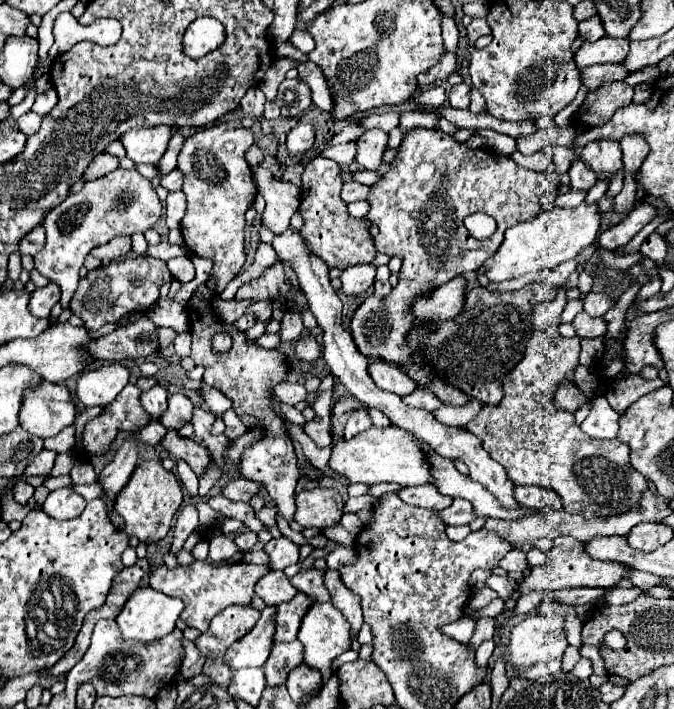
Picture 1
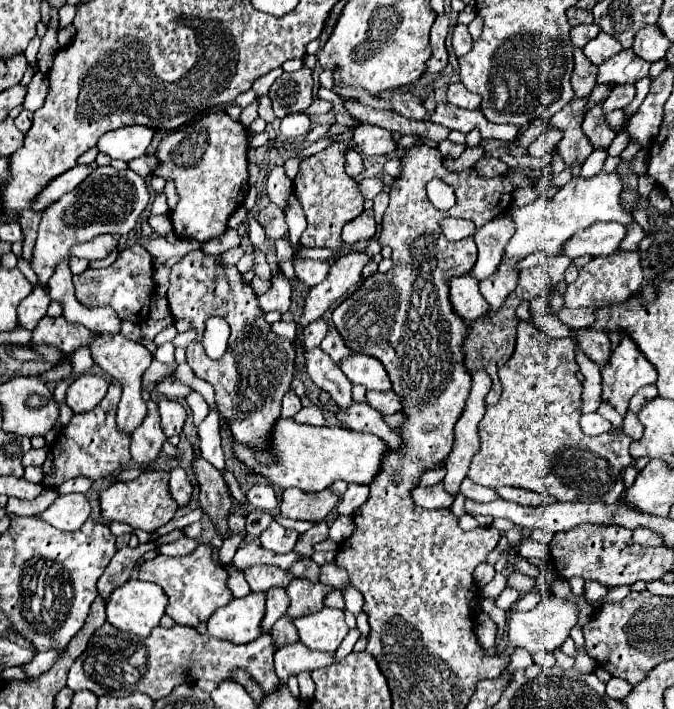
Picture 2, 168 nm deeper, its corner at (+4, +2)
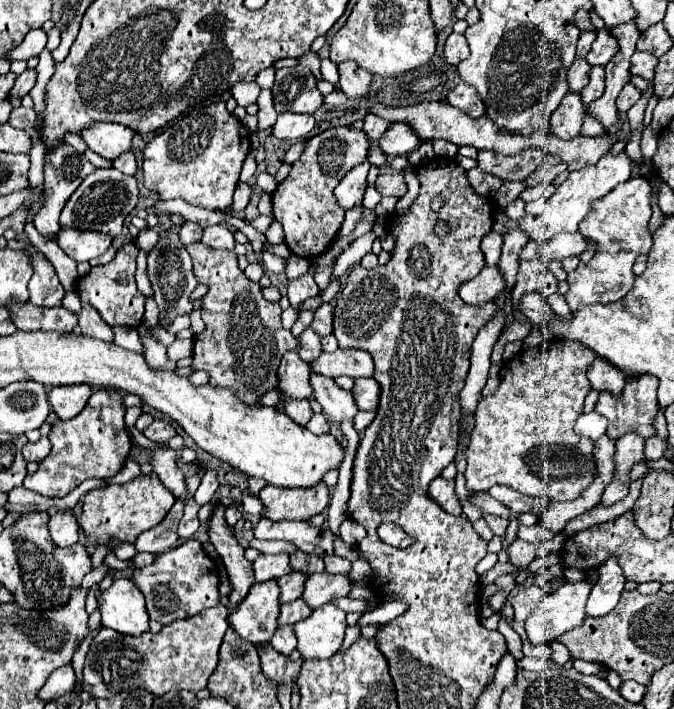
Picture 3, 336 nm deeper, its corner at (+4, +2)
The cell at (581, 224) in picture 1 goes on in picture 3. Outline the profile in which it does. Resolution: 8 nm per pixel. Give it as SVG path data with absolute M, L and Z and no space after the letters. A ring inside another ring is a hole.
M620 152L618 156L604 154L596 164L586 166L578 172L570 172L570 176L558 186L556 194L550 198L540 198L526 204L526 214L518 220L518 228L530 236L536 244L550 242L560 232L576 232L578 224L590 214L592 204L612 192L618 184L626 182L632 174L632 162L630 158Z

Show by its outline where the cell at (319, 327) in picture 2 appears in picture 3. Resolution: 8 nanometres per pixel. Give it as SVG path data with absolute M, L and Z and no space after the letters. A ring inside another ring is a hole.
M326 304L326 306L320 306L314 314L314 320L312 320L312 330L320 336L328 336L332 334L332 306Z

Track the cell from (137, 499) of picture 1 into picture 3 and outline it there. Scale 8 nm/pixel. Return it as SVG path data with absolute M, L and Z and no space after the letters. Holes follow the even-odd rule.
M154 472L146 476L140 474L126 484L108 484L104 488L90 490L84 496L80 528L84 528L90 540L96 544L104 544L110 538L116 538L120 542L134 542L144 530L150 530L164 520L174 500L174 494L160 482Z

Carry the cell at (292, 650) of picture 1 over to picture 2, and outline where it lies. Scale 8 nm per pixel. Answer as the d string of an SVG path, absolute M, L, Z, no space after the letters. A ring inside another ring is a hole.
M286 614L280 618L280 622L276 622L276 626L270 630L272 638L276 640L278 646L284 646L284 644L292 644L298 640L298 632L296 632L296 626L292 624L290 618L286 618Z

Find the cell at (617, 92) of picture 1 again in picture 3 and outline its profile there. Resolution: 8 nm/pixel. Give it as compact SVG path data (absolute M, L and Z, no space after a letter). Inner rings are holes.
M628 82L628 84L622 88L622 92L620 92L618 100L616 100L616 108L618 108L618 112L628 112L630 106L632 106L640 96L642 96L642 92L640 92L634 84Z

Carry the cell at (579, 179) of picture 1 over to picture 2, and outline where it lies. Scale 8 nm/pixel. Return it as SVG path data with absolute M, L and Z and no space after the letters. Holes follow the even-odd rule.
M590 96L586 98L574 98L570 100L558 114L550 118L550 126L562 132L562 140L556 146L558 156L564 160L564 164L570 168L574 162L582 162L592 154L590 140L582 132L582 118L584 118L584 106Z

